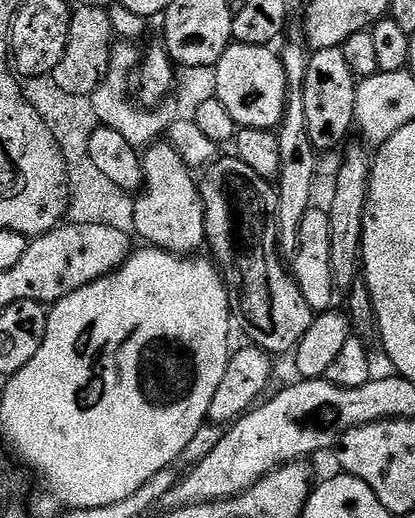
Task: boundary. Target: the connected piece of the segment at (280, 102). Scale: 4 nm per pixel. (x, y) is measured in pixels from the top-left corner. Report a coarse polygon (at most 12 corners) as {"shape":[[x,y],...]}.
{"shape":[[231,44],[216,100],[241,129],[271,129],[286,105],[280,54]]}

